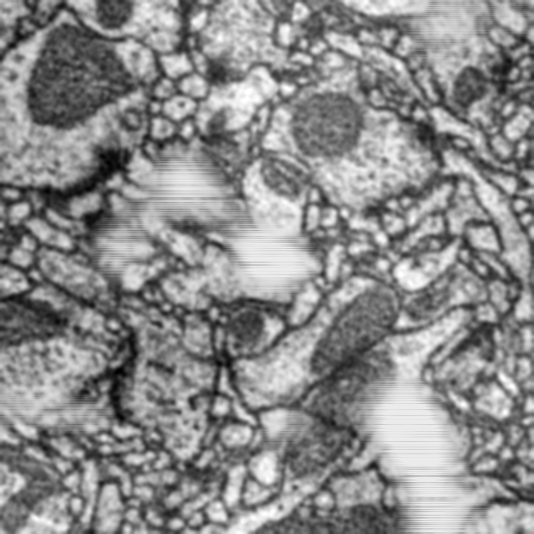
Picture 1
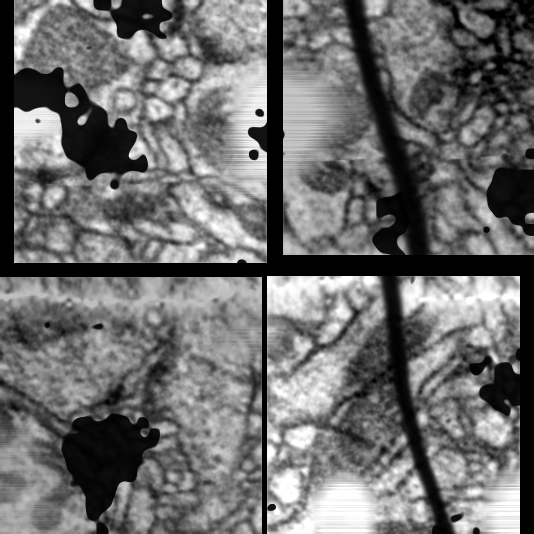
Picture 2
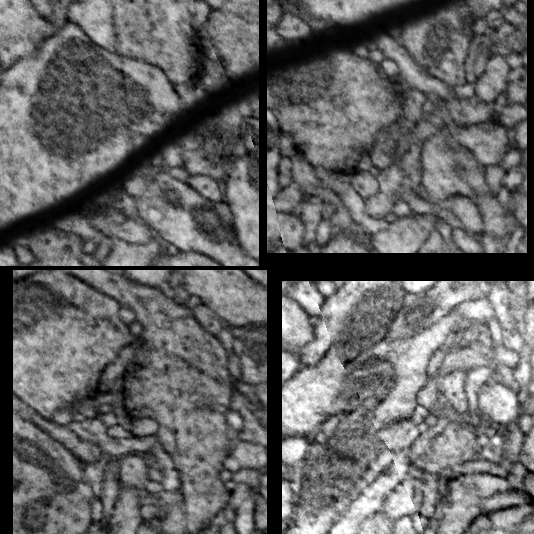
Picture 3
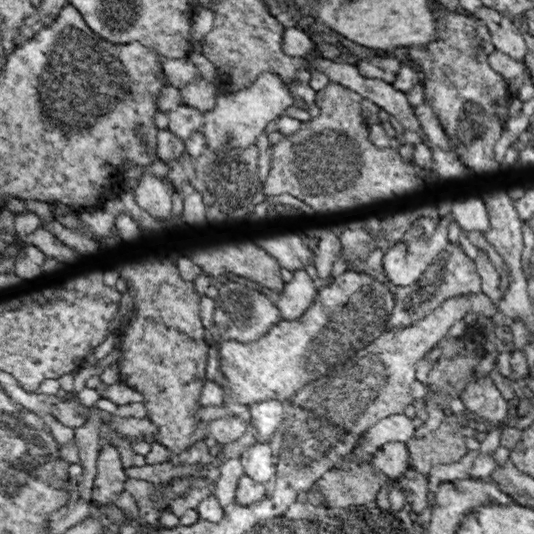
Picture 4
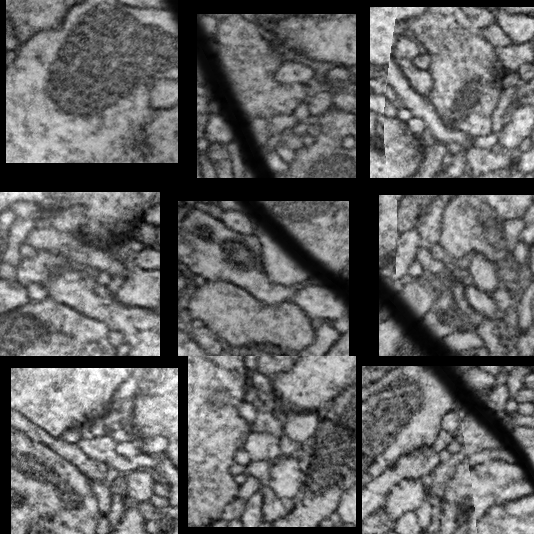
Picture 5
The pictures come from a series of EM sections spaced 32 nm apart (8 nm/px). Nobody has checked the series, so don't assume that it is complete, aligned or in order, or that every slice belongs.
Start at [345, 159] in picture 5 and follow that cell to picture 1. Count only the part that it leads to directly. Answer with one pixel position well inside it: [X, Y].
[359, 156]

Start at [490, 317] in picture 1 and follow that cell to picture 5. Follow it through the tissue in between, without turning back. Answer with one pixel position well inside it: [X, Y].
[458, 341]

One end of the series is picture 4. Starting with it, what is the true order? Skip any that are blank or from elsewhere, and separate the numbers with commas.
4, 1, 2, 3, 5

